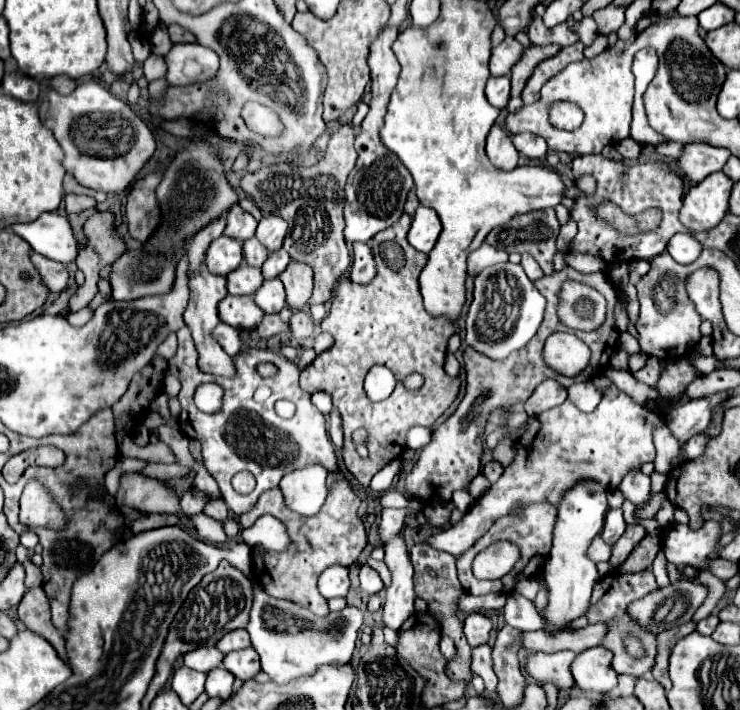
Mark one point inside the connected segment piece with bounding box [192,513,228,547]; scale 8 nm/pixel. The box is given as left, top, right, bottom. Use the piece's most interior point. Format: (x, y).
(211, 531)

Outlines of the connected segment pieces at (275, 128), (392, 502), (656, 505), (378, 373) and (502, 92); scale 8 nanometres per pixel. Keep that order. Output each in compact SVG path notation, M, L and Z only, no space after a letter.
M248 103L244 107L244 113L242 113L246 125L260 133L260 135L266 135L266 137L272 137L272 135L278 135L282 131L282 123L280 119L276 119L274 111L272 109L266 109L262 105L256 105L256 103Z
M388 491L380 496L381 506L384 508L406 508L406 497L400 495L398 491Z
M661 491L653 495L647 504L647 506L643 509L636 510L634 512L634 516L637 519L650 519L653 518L657 511L660 509L661 504L664 500L667 499L666 493Z
M374 366L366 377L366 393L372 401L380 401L388 397L396 387L396 379L392 372L384 366Z
M490 77L486 85L486 99L490 105L504 109L510 99L510 77Z

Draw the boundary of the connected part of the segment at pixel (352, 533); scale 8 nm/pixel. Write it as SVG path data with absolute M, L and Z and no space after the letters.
M344 479L334 481L324 507L320 509L318 515L314 515L314 519L296 515L294 511L288 511L284 507L280 489L270 489L266 493L262 493L258 503L254 505L254 509L240 517L240 521L238 521L240 527L246 529L260 515L270 513L284 523L288 537L290 537L290 545L284 553L270 553L262 547L252 547L252 563L254 563L252 569L254 569L254 577L262 585L262 589L276 599L292 601L300 607L306 607L314 615L326 617L330 613L328 601L320 595L318 585L316 585L320 573L332 565L350 567L352 563L356 563L358 555L366 547L366 529L364 529L364 523L358 519L358 505L360 505L358 493Z

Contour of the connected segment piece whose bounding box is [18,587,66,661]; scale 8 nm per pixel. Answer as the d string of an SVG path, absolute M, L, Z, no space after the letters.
M32 587L26 591L18 605L18 619L36 635L42 635L66 661L66 649L64 649L64 637L50 621L50 607L48 599L44 595L42 587Z

